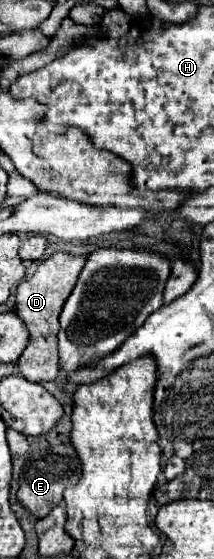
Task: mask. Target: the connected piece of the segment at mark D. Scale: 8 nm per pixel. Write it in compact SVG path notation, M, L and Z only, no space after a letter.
M64 252L52 254L48 260L44 260L34 276L30 280L24 280L16 290L16 314L24 322L24 326L30 330L30 340L26 350L22 352L16 370L20 376L32 382L52 382L58 374L60 362L58 362L58 332L60 332L60 308L64 306L64 300L68 300L72 288L76 286L78 274L82 272L86 258L84 256L72 256Z

